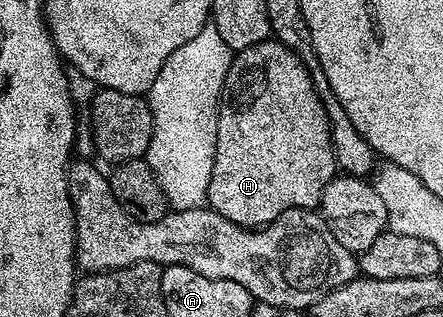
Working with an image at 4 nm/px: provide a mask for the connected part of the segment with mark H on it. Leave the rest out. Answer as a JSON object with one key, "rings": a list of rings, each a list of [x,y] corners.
{"rings":[[[268,37],[264,43],[258,43],[244,51],[234,52],[229,65],[229,73],[223,82],[223,95],[219,99],[217,149],[215,150],[215,160],[213,161],[213,169],[209,177],[209,189],[207,190],[207,203],[211,210],[221,213],[221,217],[233,221],[238,227],[262,229],[267,224],[274,223],[277,217],[281,217],[281,213],[285,213],[289,209],[297,209],[298,207],[304,209],[318,208],[325,185],[329,185],[329,181],[335,178],[336,174],[337,168],[335,154],[333,153],[329,117],[325,113],[325,105],[311,80],[311,70],[303,64],[301,57],[297,53],[293,53],[293,49],[289,49],[274,37]]]}

